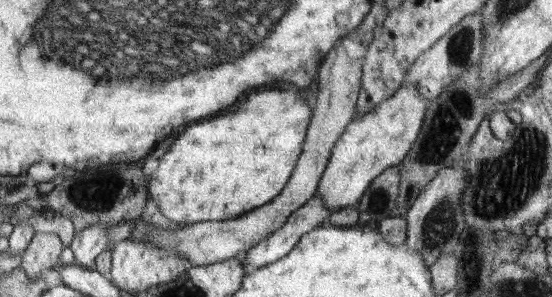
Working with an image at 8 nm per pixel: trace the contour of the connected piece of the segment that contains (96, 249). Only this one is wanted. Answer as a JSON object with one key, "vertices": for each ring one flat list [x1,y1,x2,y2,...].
{"vertices":[[98,223,75,233,70,245,74,263,87,269,94,269,95,258,111,248,108,235,108,228,111,226,106,223]]}

